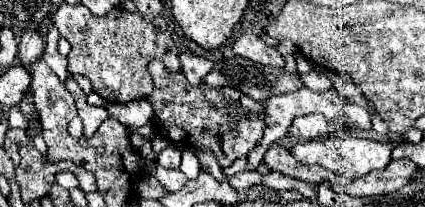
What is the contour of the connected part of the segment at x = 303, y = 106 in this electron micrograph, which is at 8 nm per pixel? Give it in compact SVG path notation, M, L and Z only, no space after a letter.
M301 87L301 89L293 91L293 93L281 93L281 95L269 97L269 99L263 103L263 115L261 115L261 117L265 119L267 129L265 129L265 135L263 135L263 139L259 141L259 145L257 145L255 149L251 149L249 155L247 155L247 171L255 171L255 169L257 169L257 165L263 161L263 155L265 155L265 151L269 149L271 143L275 143L277 139L289 135L289 127L291 127L291 123L293 123L295 117L309 115L309 113L321 113L321 115L325 115L327 119L343 117L343 119L347 121L347 117L343 115L343 107L345 107L345 105L347 105L347 101L345 101L343 97L339 97L339 93L337 93L335 89L325 91L325 93L315 93L315 91L307 89L307 87Z

